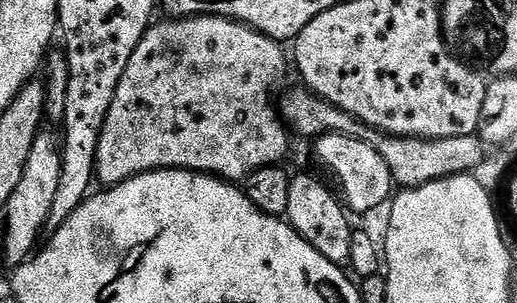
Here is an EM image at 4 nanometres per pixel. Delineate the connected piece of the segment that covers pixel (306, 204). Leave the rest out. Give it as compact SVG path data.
M294 173L291 177L291 192L287 195L285 218L289 225L299 232L299 236L303 236L303 240L307 240L311 248L315 248L315 252L327 256L327 260L331 260L335 265L344 267L351 256L354 227L349 226L350 215L340 197L330 190L309 174Z

